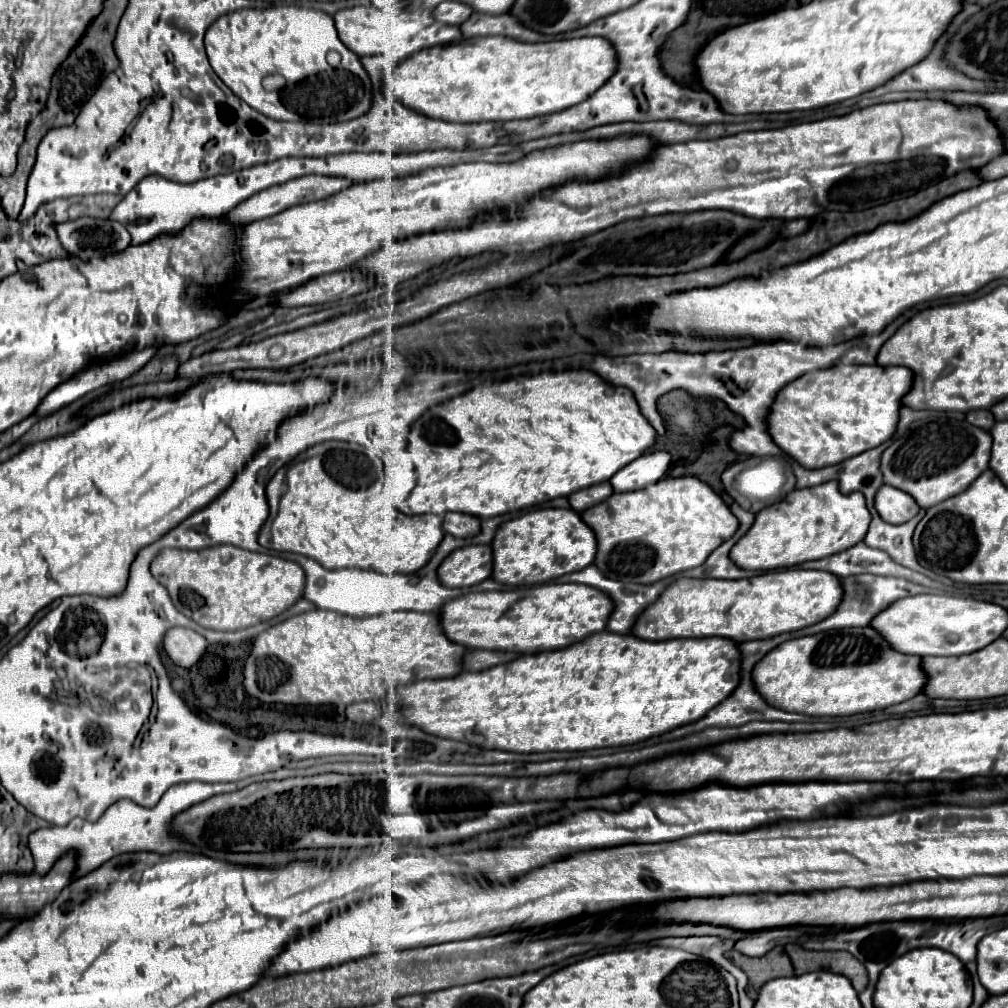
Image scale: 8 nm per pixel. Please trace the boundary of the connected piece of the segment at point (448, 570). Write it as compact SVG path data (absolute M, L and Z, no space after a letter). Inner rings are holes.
M465 545L455 549L437 569L447 587L473 587L491 577L491 545Z

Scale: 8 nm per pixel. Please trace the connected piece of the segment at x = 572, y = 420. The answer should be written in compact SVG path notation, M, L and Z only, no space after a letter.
M579 369L487 383L431 407L415 421L409 433L409 453L417 471L417 487L399 505L399 511L405 515L459 511L481 519L519 511L609 481L619 469L641 457L653 441L655 429L639 413L633 393L627 387L607 385L597 373Z

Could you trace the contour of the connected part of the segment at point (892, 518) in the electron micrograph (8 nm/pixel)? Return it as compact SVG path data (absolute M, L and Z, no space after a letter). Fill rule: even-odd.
M883 485L875 497L875 509L887 523L907 523L919 513L921 507L909 493Z

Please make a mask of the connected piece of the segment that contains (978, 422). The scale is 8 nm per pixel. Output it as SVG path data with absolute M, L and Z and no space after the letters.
M971 411L971 413L967 413L967 421L985 431L989 431L995 425L995 417L991 411Z

